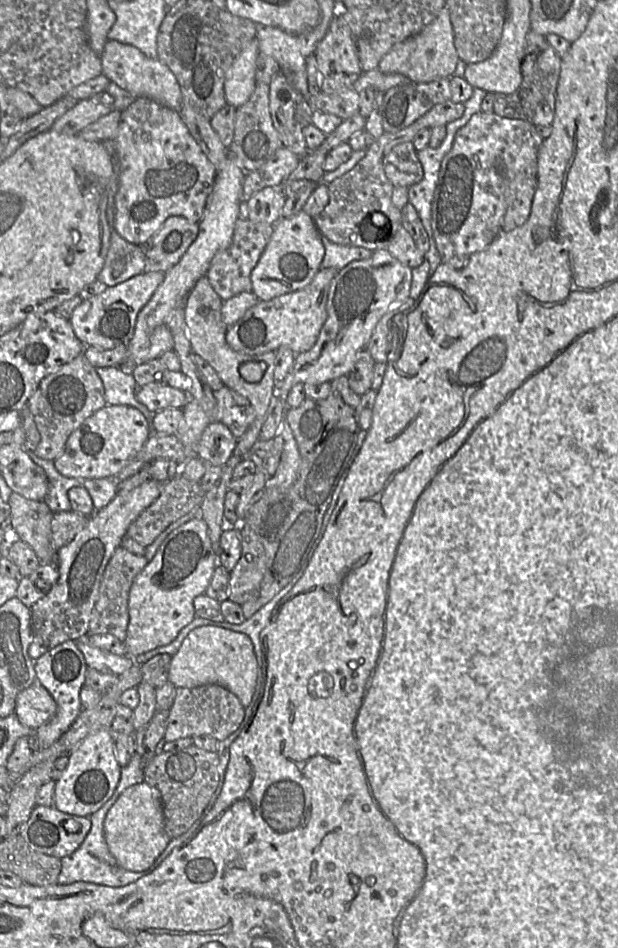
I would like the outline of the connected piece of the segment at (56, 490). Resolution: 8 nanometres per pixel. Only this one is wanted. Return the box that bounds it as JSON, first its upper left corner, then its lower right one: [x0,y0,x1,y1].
[30,454,83,513]

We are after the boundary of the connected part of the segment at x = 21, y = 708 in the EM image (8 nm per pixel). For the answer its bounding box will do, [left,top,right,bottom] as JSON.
[14,680,56,731]

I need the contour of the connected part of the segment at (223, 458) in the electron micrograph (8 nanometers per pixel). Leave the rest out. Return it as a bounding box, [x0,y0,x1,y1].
[196,422,237,467]

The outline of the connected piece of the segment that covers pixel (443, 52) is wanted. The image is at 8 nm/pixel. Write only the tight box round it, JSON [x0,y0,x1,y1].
[377,7,459,84]

